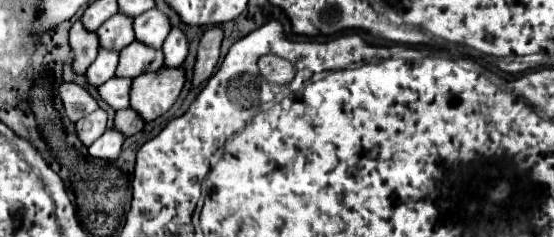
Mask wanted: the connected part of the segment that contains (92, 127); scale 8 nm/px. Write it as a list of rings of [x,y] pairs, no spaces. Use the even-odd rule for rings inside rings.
[[[97,109],[95,113],[77,121],[77,135],[85,145],[91,145],[97,137],[101,137],[105,129],[107,129],[107,111],[103,109]]]

